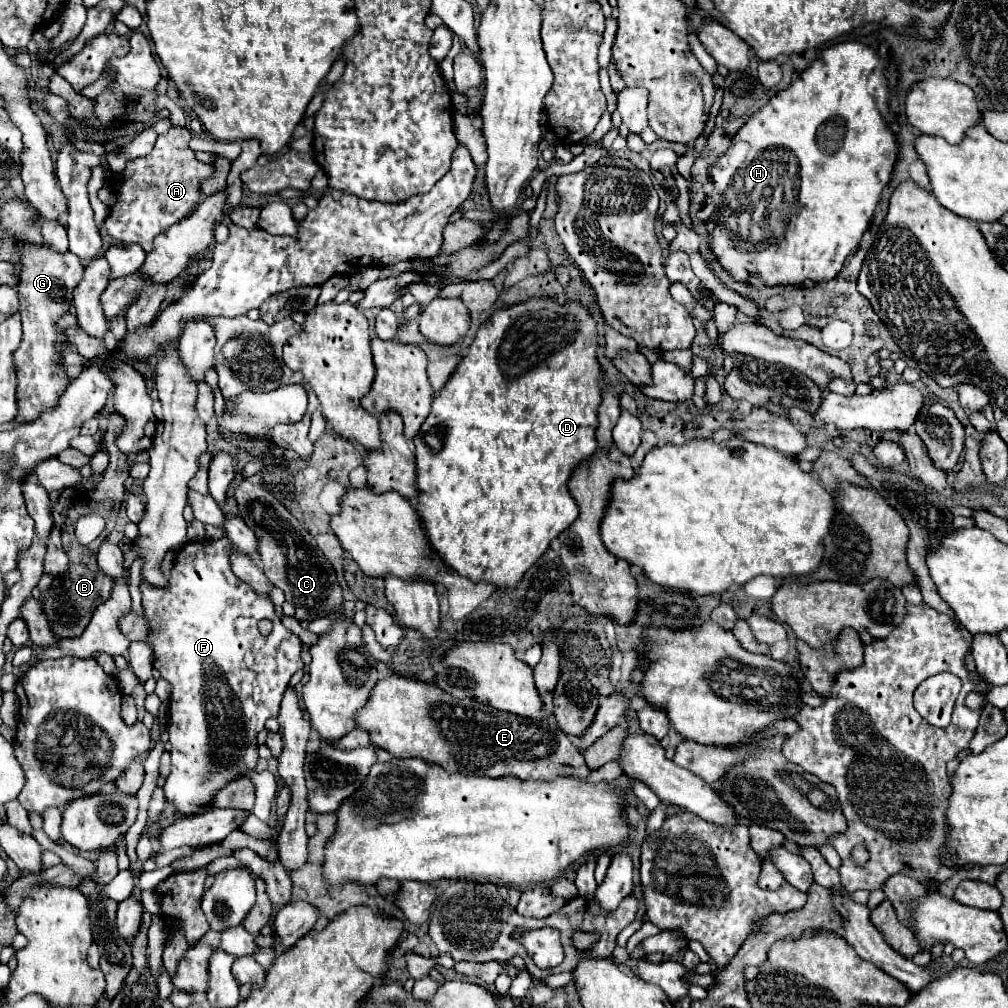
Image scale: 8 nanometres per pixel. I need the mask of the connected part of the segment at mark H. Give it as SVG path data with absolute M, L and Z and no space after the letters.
M845 41L845 43L837 43L837 45L825 49L821 53L821 57L815 59L811 69L805 69L785 91L775 93L767 105L763 105L757 113L753 113L749 117L749 121L731 139L731 145L725 151L725 155L721 155L717 159L717 163L711 167L713 189L707 195L709 195L709 201L715 203L715 213L707 221L707 225L711 225L709 249L715 255L715 259L719 261L719 265L727 273L731 273L737 281L745 281L745 273L759 275L761 281L769 287L773 287L773 285L795 285L797 287L797 285L803 285L805 279L811 279L815 283L831 281L841 271L847 257L855 251L863 233L869 227L869 219L879 203L883 187L889 183L889 177L891 177L891 171L893 171L893 165L897 159L897 141L885 123L885 115L889 111L889 105L887 105L889 89L887 89L887 79L883 77L885 65L887 63L877 55L875 49L871 49L859 41Z

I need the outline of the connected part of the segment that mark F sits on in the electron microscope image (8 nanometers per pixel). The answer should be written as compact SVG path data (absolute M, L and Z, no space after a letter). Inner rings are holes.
M227 537L187 543L171 569L169 587L151 589L147 583L141 583L143 609L151 621L149 639L155 653L153 665L161 677L173 685L167 721L173 767L163 791L165 799L175 805L175 813L181 817L205 813L205 809L211 807L215 793L257 767L257 733L265 727L267 719L279 715L281 697L291 675L297 669L303 669L299 637L283 627L273 611L271 599L257 595L247 583L233 575L229 549L231 541ZM263 617L273 621L273 631L267 637L261 637L257 629L257 623Z

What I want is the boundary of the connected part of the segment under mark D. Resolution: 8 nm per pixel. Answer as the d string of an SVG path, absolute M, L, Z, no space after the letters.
M529 299L521 305L497 309L487 323L477 331L475 341L471 343L467 355L457 365L455 373L435 397L433 407L419 433L415 435L415 463L417 463L417 503L415 511L423 521L423 531L427 535L429 545L443 563L453 569L457 575L471 579L473 583L485 581L499 589L513 591L519 585L519 579L533 567L533 563L543 557L549 549L551 539L555 539L561 531L565 531L575 519L579 509L571 495L567 495L567 475L571 475L571 467L579 463L579 459L587 459L591 451L597 451L595 429L597 429L597 407L601 403L601 377L603 371L597 363L597 339L595 339L595 319L579 305L565 303L559 305L555 299Z

